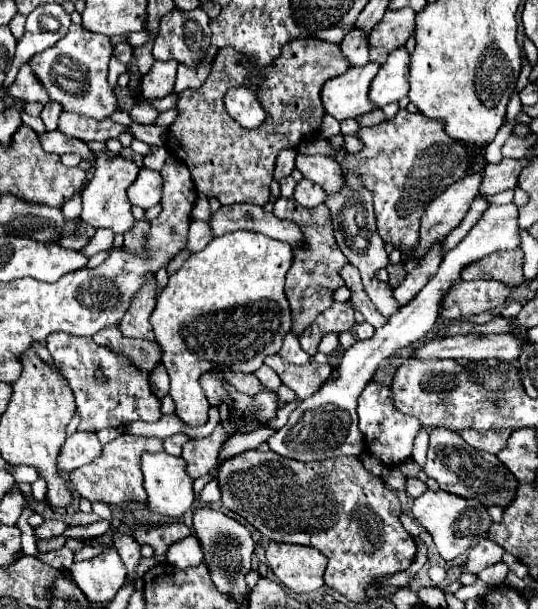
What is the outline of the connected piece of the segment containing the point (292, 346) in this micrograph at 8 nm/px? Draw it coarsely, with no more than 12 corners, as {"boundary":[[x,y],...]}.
{"boundary":[[286,334],[278,356],[304,366],[310,356],[300,348],[298,336]]}

